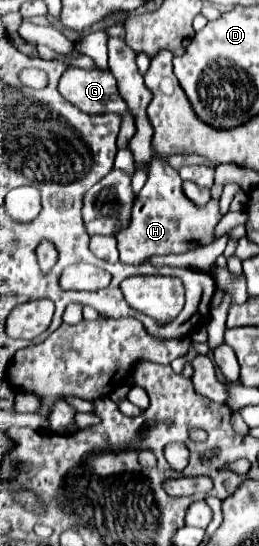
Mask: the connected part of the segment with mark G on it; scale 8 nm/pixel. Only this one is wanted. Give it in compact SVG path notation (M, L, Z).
M70 67L62 79L60 79L60 85L58 85L58 91L62 93L62 97L66 101L70 101L74 107L78 107L80 111L84 113L90 113L90 115L98 115L98 113L120 113L122 115L122 125L117 137L118 149L125 148L130 139L134 137L136 133L136 125L128 113L128 105L126 101L120 97L118 93L118 85L116 85L116 79L110 71L86 71L86 69L80 69L80 67Z

